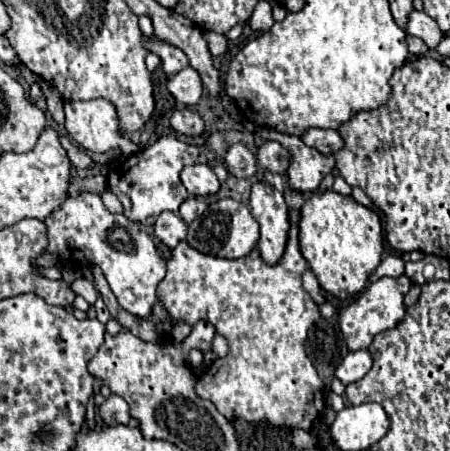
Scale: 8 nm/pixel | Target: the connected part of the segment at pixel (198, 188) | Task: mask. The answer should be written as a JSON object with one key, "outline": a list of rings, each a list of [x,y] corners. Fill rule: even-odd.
{"outline":[[[189,165],[181,171],[181,181],[191,195],[213,195],[219,191],[219,179],[209,165]]]}

